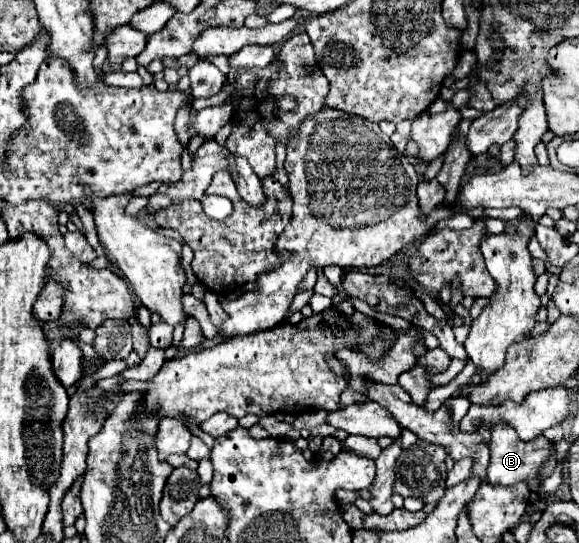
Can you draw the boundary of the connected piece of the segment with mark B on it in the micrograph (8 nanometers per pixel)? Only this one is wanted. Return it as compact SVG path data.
M499 423L491 432L489 449L493 449L490 453L490 463L487 467L487 482L489 484L511 486L511 484L517 484L517 482L525 482L533 492L537 492L537 494L541 492L539 470L553 454L551 452L553 444L545 436L539 436L539 438L535 438L531 442L523 442L523 440L519 440L519 436L511 426Z

